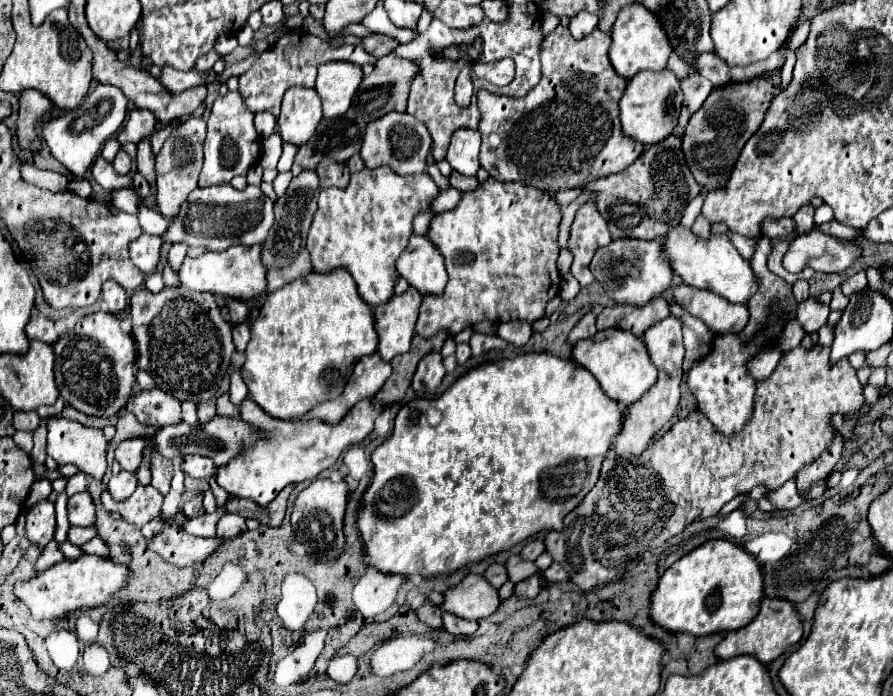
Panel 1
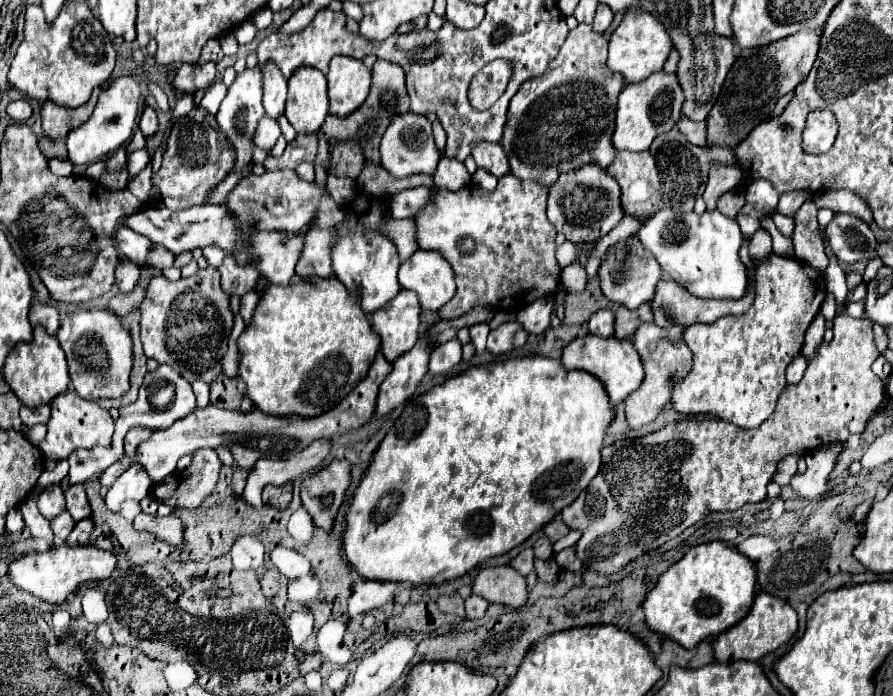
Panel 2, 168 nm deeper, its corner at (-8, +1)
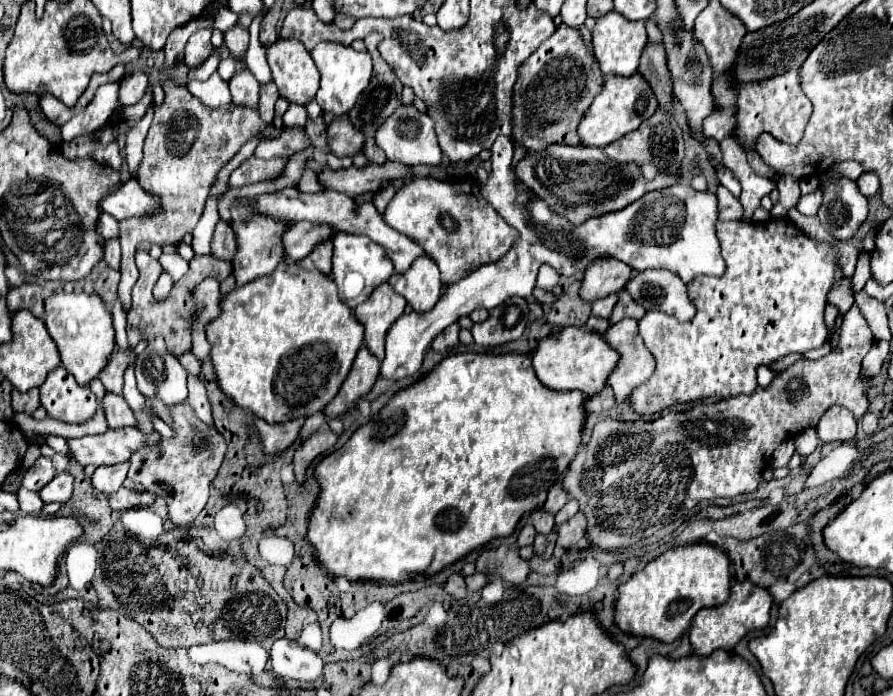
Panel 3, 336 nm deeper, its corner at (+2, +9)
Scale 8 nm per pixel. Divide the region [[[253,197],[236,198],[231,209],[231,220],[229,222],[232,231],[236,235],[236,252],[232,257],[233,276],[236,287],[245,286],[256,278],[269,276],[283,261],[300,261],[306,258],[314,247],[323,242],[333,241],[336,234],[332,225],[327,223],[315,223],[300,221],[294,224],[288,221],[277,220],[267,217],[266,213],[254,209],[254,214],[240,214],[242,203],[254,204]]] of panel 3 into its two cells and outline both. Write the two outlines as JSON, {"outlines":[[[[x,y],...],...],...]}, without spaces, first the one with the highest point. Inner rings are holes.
{"outlines":[[[[253,197],[236,198],[231,209],[231,220],[229,222],[232,231],[236,235],[236,252],[232,257],[233,276],[236,287],[245,286],[256,278],[269,276],[285,261],[285,249],[283,249],[283,235],[288,231],[291,223],[267,217],[266,213],[254,209],[254,214],[240,214],[242,203],[254,204]]],[[[300,221],[291,224],[283,235],[283,249],[285,261],[300,261],[306,258],[314,247],[323,242],[333,241],[336,231],[327,223]]]]}

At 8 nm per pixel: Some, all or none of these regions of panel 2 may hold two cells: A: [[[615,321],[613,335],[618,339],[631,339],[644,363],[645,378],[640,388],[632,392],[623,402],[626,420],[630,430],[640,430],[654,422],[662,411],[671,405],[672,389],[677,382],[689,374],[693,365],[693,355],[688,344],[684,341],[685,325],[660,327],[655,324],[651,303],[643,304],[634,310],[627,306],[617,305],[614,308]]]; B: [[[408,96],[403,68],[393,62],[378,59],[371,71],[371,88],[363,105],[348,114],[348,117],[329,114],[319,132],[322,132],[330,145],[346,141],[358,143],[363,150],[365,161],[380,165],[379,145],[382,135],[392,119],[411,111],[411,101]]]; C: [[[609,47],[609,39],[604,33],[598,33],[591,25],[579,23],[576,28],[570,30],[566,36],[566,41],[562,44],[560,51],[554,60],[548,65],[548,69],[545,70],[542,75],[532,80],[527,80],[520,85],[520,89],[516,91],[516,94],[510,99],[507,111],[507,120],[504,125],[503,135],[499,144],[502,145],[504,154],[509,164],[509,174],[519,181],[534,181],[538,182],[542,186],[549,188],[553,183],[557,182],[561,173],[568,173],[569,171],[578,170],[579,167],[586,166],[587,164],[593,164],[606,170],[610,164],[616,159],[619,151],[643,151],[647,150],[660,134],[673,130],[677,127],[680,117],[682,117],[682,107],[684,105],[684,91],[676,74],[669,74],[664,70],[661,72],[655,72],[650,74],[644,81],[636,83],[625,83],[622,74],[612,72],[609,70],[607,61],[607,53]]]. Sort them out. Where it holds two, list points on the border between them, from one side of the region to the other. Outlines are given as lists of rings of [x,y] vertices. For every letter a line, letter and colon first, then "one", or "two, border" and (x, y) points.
A: two, border (654, 321), (643, 323), (632, 335), (632, 338)
B: one
C: two, border (625, 83), (617, 95), (614, 128), (611, 135), (612, 145), (618, 151)

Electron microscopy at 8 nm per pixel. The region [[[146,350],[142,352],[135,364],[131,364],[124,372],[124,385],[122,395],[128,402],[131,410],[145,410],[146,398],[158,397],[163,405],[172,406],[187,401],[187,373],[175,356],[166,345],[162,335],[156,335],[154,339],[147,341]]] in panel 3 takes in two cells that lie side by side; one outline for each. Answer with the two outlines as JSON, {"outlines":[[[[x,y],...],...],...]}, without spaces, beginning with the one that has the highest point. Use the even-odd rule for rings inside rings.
{"outlines":[[[[156,335],[147,343],[135,363],[135,378],[141,395],[158,397],[167,406],[187,401],[187,373],[179,357],[169,350],[162,335]]],[[[131,364],[126,368],[126,372],[124,372],[124,385],[122,387],[122,395],[125,400],[128,402],[131,410],[142,411],[145,410],[146,398],[141,395],[140,390],[137,387],[137,380],[135,378],[135,364]]]]}

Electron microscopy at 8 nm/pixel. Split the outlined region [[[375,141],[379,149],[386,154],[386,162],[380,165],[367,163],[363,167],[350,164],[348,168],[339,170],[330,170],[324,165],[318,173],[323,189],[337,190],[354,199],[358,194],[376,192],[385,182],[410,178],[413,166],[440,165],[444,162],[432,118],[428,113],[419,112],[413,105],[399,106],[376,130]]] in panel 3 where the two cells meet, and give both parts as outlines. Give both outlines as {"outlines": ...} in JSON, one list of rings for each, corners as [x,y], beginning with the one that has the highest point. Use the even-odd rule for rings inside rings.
{"outlines":[[[[413,105],[399,106],[376,130],[376,145],[386,154],[387,160],[403,162],[410,167],[416,165],[440,165],[444,162],[442,149],[438,144],[435,124],[428,113],[419,112]]],[[[391,160],[380,165],[367,163],[363,167],[350,164],[348,168],[339,170],[330,170],[324,165],[318,173],[323,189],[337,190],[353,199],[358,194],[376,192],[385,182],[411,176],[412,167]]]]}

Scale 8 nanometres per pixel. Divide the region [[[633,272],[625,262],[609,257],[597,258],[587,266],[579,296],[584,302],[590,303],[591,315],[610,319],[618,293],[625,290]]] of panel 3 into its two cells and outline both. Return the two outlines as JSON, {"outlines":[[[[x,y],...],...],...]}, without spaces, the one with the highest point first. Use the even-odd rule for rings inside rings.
{"outlines":[[[[602,257],[593,260],[584,271],[579,296],[584,302],[610,297],[610,294],[625,290],[626,282],[634,271],[625,262],[615,258]]],[[[618,293],[610,294],[610,297],[602,298],[601,300],[595,300],[591,305],[591,315],[598,316],[602,319],[610,319],[610,315],[617,301]]]]}

